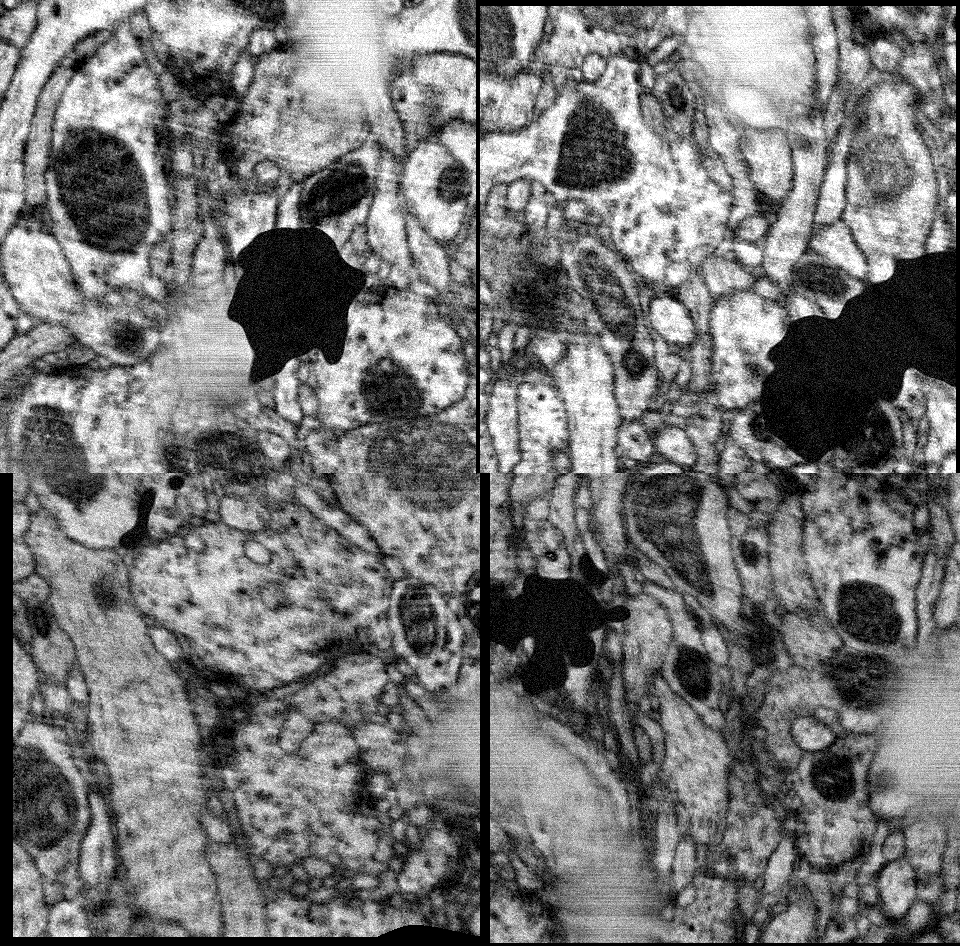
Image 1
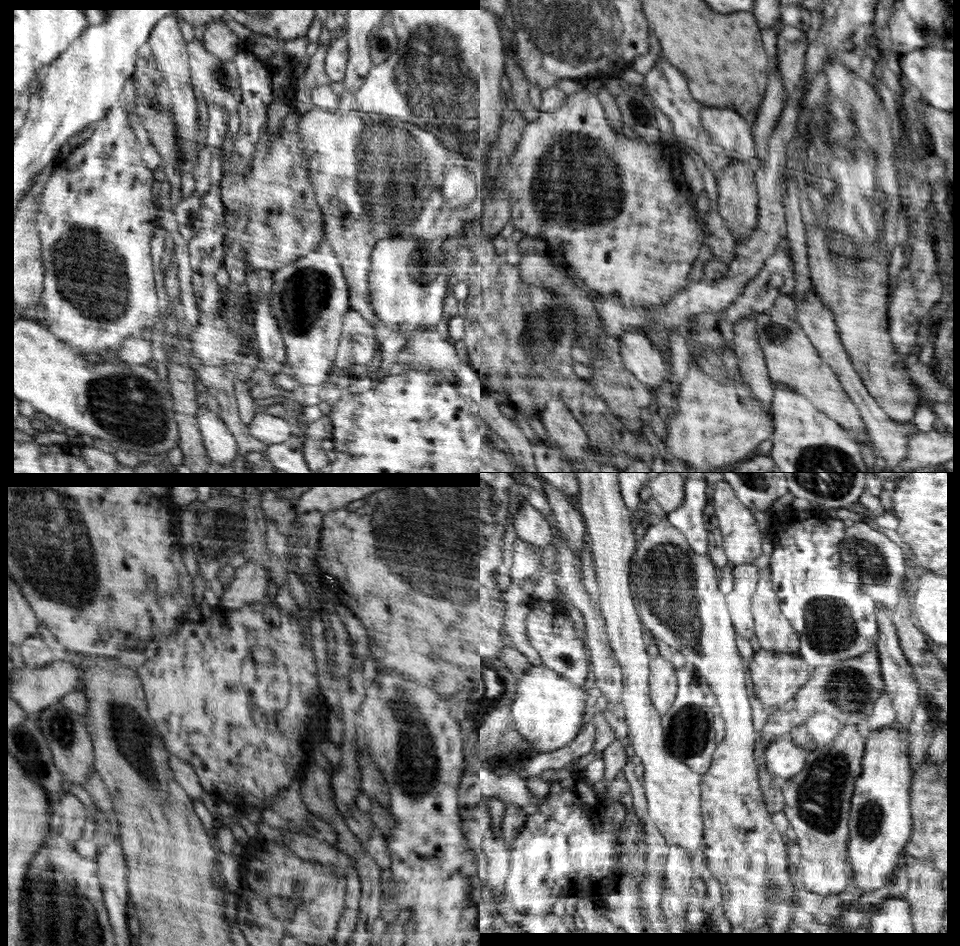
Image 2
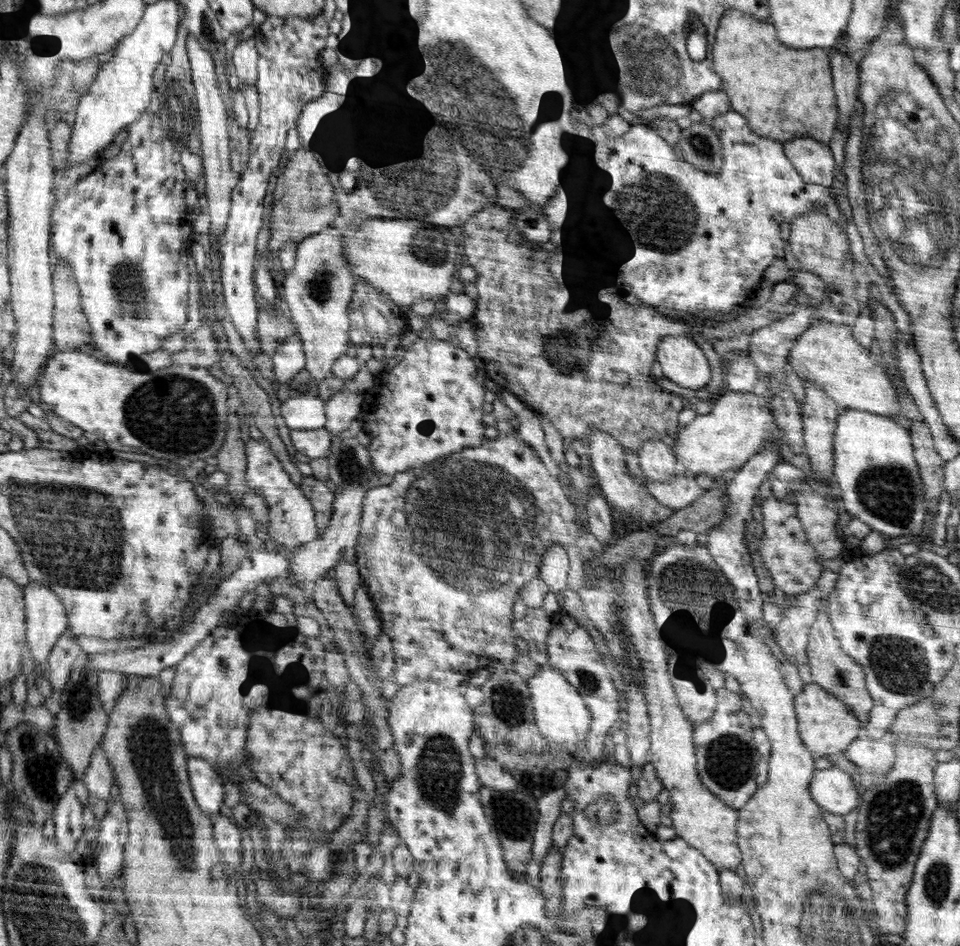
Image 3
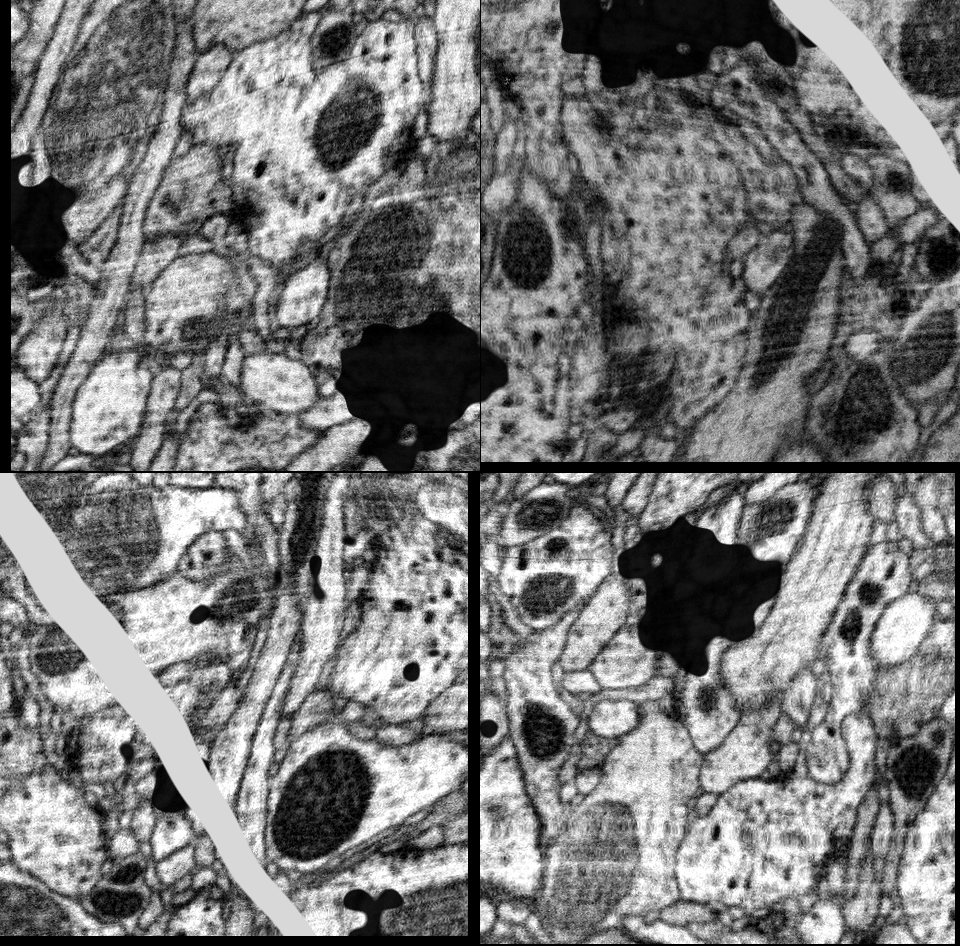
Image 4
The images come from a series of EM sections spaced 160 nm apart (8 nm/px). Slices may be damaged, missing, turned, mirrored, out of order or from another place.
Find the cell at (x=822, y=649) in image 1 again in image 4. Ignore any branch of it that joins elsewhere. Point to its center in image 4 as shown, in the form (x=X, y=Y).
(x=628, y=660)

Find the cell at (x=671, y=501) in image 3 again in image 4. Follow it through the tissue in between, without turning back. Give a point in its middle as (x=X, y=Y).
(x=328, y=412)

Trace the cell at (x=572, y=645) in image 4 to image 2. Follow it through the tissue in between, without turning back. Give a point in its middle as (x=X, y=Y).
(x=775, y=632)

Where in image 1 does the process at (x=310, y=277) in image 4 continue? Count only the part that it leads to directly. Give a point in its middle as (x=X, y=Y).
(x=669, y=317)

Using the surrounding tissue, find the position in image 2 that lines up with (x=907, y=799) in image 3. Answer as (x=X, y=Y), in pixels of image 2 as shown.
(x=835, y=754)

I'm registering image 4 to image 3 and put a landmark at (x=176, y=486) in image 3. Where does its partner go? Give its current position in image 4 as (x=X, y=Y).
(x=313, y=893)

